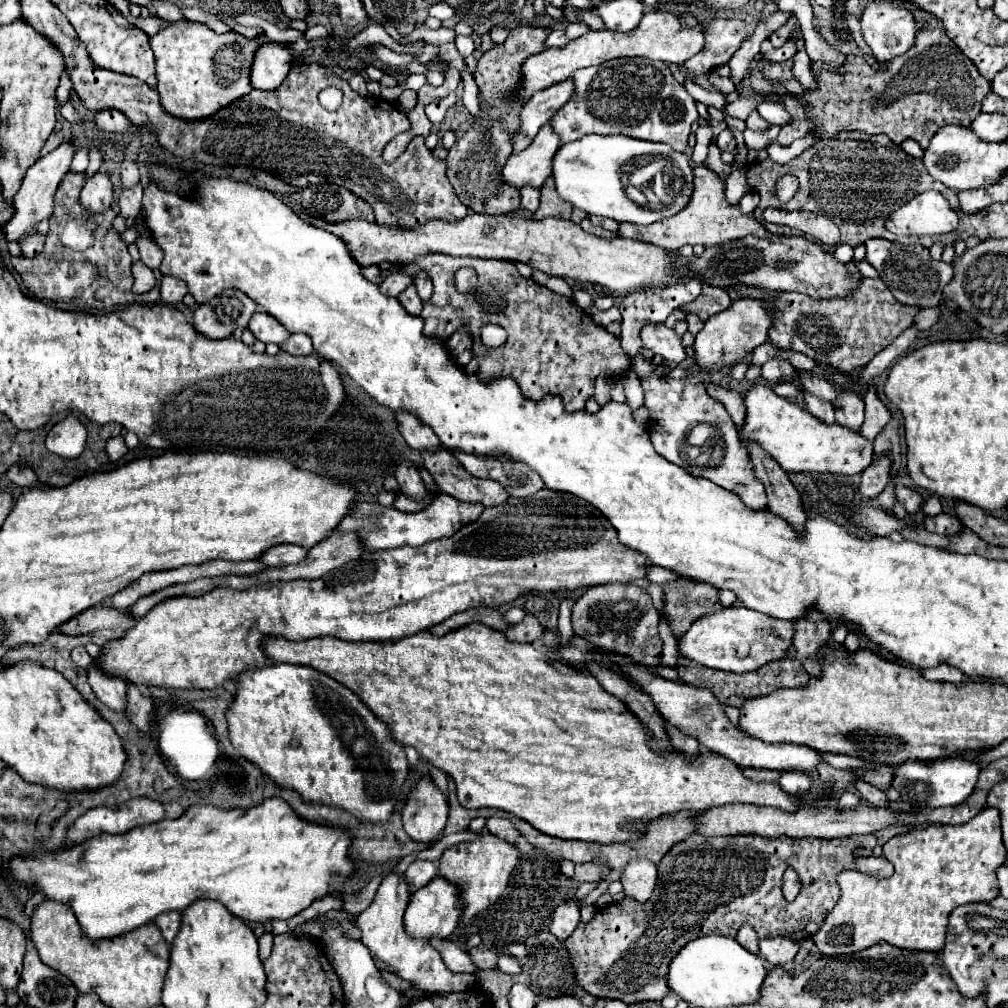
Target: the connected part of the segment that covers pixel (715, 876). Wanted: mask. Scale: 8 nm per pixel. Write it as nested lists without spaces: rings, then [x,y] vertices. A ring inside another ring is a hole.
[[[693,834],[689,838],[685,838],[683,842],[677,842],[665,856],[663,860],[659,862],[659,876],[657,876],[657,888],[653,890],[653,896],[645,902],[645,904],[637,904],[637,900],[633,898],[625,898],[623,902],[613,902],[609,904],[607,908],[601,908],[595,912],[593,920],[589,924],[579,924],[575,928],[575,932],[565,940],[565,946],[569,950],[569,954],[573,956],[573,966],[575,966],[575,972],[577,972],[577,980],[579,980],[579,986],[593,994],[593,996],[599,996],[599,998],[617,998],[617,1000],[623,1000],[625,1004],[633,1004],[633,1002],[643,1002],[643,1000],[663,1000],[667,994],[671,994],[671,988],[669,988],[669,982],[667,982],[667,972],[669,972],[669,964],[671,960],[677,956],[677,952],[691,940],[699,938],[699,936],[707,936],[707,934],[721,934],[721,936],[731,936],[735,938],[739,928],[743,924],[751,924],[753,930],[757,932],[759,938],[773,938],[773,936],[789,936],[797,942],[805,940],[805,938],[811,938],[819,928],[821,928],[821,922],[825,920],[825,916],[833,910],[833,906],[837,904],[839,900],[839,886],[835,882],[837,874],[841,870],[857,870],[865,876],[871,876],[871,878],[889,878],[893,876],[893,864],[885,858],[885,856],[869,856],[869,858],[861,858],[861,856],[855,856],[855,848],[861,844],[861,838],[857,836],[849,836],[849,838],[831,838],[831,840],[823,840],[823,838],[789,838],[789,836],[779,836],[779,838],[759,838],[759,836],[737,836],[737,838],[709,838],[709,840],[703,840],[701,836]],[[787,866],[793,866],[795,872],[799,874],[799,880],[801,880],[801,890],[797,894],[797,898],[793,902],[787,902],[783,892],[781,892],[781,886],[783,886],[783,872]]]

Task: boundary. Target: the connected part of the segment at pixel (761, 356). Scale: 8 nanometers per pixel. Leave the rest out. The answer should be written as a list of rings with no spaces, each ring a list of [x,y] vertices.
[[[765,342],[765,344],[761,344],[761,348],[755,348],[753,350],[751,360],[753,360],[755,366],[763,366],[765,362],[773,360],[773,356],[775,356],[775,346],[771,346],[769,342]]]

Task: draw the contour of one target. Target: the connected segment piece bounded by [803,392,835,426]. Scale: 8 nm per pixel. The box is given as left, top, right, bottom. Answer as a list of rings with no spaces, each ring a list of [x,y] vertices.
[[[803,392],[803,394],[805,394],[805,406],[807,406],[807,410],[809,410],[813,416],[817,416],[819,420],[823,420],[827,426],[835,424],[835,410],[833,410],[833,406],[817,400],[817,398],[815,398],[813,394],[809,394],[809,392]]]

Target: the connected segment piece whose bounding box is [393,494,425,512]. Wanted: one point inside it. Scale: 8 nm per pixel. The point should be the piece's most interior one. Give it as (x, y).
(400, 503)

